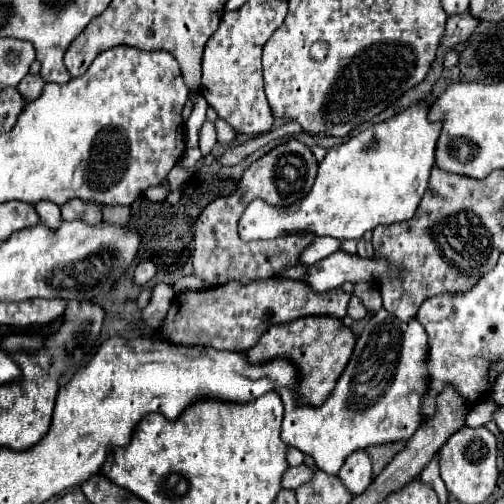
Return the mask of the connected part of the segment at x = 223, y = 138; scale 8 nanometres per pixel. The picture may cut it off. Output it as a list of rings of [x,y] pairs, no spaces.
[[[215,120],[215,130],[217,130],[217,144],[223,144],[223,146],[229,146],[235,138],[237,138],[237,134],[235,134],[235,130],[233,128],[229,128],[227,126],[227,122],[223,122],[223,120]]]

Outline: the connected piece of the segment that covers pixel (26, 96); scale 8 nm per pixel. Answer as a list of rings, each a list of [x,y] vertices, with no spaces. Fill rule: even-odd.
[[[27,74],[27,76],[17,84],[17,92],[21,94],[21,98],[23,98],[25,102],[33,102],[33,100],[41,94],[43,86],[45,86],[45,82],[43,82],[41,76],[31,76],[31,74]]]

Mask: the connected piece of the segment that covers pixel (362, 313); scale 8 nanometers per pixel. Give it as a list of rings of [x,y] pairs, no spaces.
[[[351,296],[351,302],[349,302],[349,316],[353,320],[361,320],[367,316],[367,308],[361,304],[361,300],[357,296]]]

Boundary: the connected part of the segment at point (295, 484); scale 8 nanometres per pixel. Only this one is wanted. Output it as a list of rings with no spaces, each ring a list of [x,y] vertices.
[[[307,466],[287,468],[287,470],[283,472],[281,486],[283,486],[283,488],[291,488],[291,490],[295,490],[295,488],[299,488],[301,484],[309,482],[309,478],[313,476],[313,472],[315,472],[315,468],[307,468]]]

